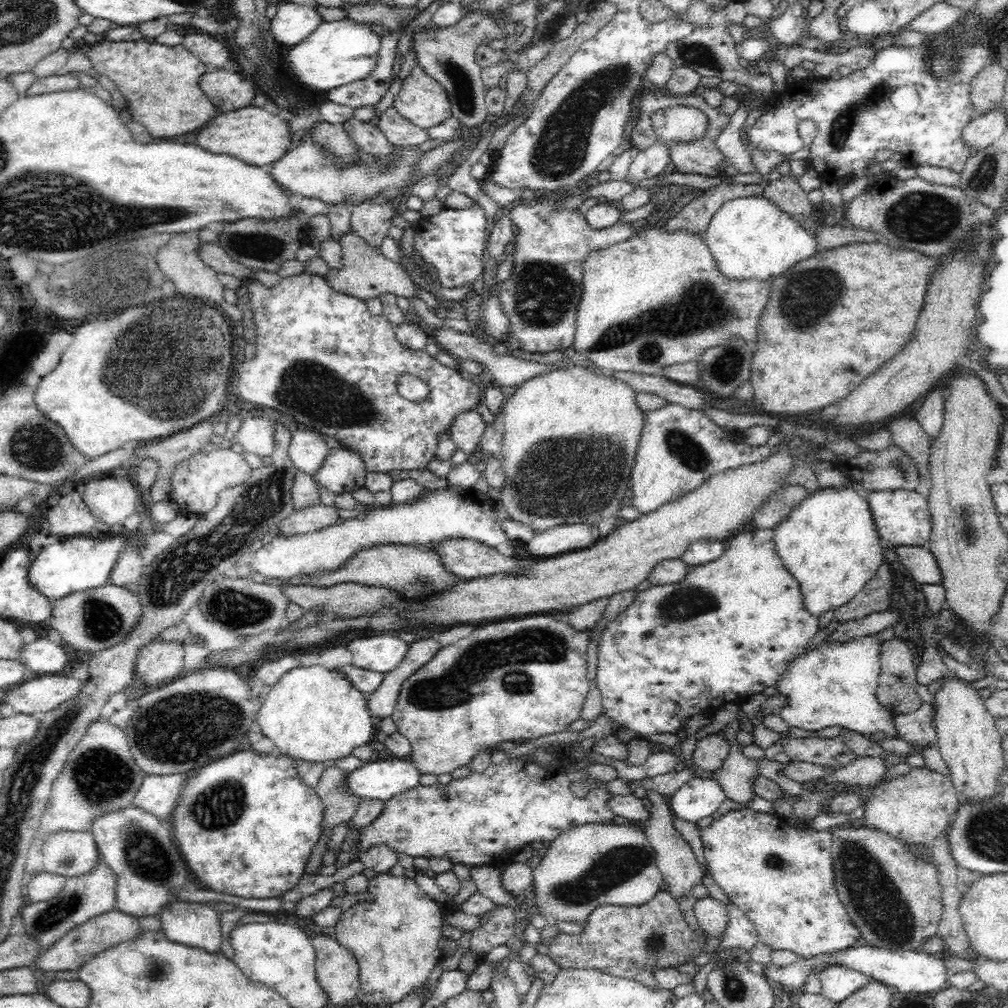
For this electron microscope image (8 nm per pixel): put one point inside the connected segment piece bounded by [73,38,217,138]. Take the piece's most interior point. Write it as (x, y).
(159, 82)

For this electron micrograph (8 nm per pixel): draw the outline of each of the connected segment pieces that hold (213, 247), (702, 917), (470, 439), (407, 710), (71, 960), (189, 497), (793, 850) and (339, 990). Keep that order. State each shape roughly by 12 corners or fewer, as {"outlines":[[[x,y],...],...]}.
{"outlines":[[[202,241],[197,255],[217,273],[250,277],[250,268],[230,258],[218,243]],[[708,895],[693,899],[701,928],[722,936],[728,907]],[[476,409],[454,416],[447,431],[458,448],[479,457],[484,428]],[[486,624],[402,682],[422,775],[579,719],[587,634]],[[114,907],[36,958],[35,971],[79,970],[144,932]],[[240,453],[190,456],[170,476],[180,514],[207,513],[250,468]],[[729,811],[699,832],[711,878],[773,951],[860,932],[828,832]],[[328,935],[309,937],[332,1006],[358,1003],[359,966]]]}

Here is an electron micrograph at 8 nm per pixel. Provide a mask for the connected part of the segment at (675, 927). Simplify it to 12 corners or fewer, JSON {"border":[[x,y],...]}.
{"border":[[666,887],[639,906],[597,906],[545,953],[664,988],[655,970],[706,952]]}

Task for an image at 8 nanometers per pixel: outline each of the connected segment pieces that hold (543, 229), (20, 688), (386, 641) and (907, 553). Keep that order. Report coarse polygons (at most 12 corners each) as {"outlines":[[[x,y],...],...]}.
{"outlines":[[[512,206],[516,270],[501,283],[530,353],[572,347],[583,264],[634,235],[576,211]],[[39,675],[6,700],[20,714],[50,712],[76,698],[85,684]],[[393,633],[346,644],[356,668],[389,673],[409,644]],[[898,548],[908,573],[921,585],[943,584],[932,552]]]}

